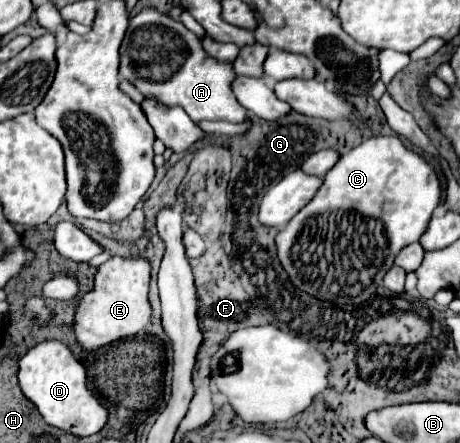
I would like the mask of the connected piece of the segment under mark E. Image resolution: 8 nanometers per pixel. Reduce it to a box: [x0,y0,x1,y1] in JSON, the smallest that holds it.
[75,256,153,350]

